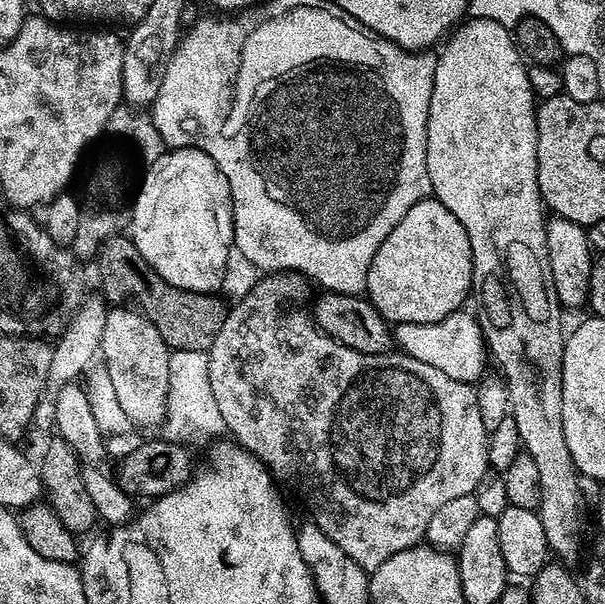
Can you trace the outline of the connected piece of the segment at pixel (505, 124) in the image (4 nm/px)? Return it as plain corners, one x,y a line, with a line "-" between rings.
480,17
472,18
460,24
446,40
442,46
442,53
438,54
434,69
434,87
431,102
429,103
429,119
427,120
427,154
425,163
429,171
429,183
431,193
436,201
440,201
453,215
457,215
457,220
461,222
461,227
465,227
465,235
469,235
469,247
473,251
473,282
474,292
479,293
479,313
478,320
483,327
483,339
490,356
499,364
498,372
504,381
507,382
507,394
511,400
509,406
510,416
514,417
517,423
517,431
521,431
523,440
522,452
528,453
537,463
537,472
541,474
541,503
538,507
538,515
541,519
541,527
545,527
545,539
547,548
552,554
555,553
562,564
571,567
578,559
579,552
583,549
583,489
579,486
581,474
573,463
573,455
569,455
569,447
565,443
565,431
563,430
563,420
561,419
561,403
563,402
563,342
565,340
565,328
563,329
563,317
559,296
555,293
555,284
551,282
551,268
547,266
547,221
543,196
537,183
537,119
535,111
537,108
537,98
532,91
532,84
529,83
528,66
524,56
510,28
489,19

